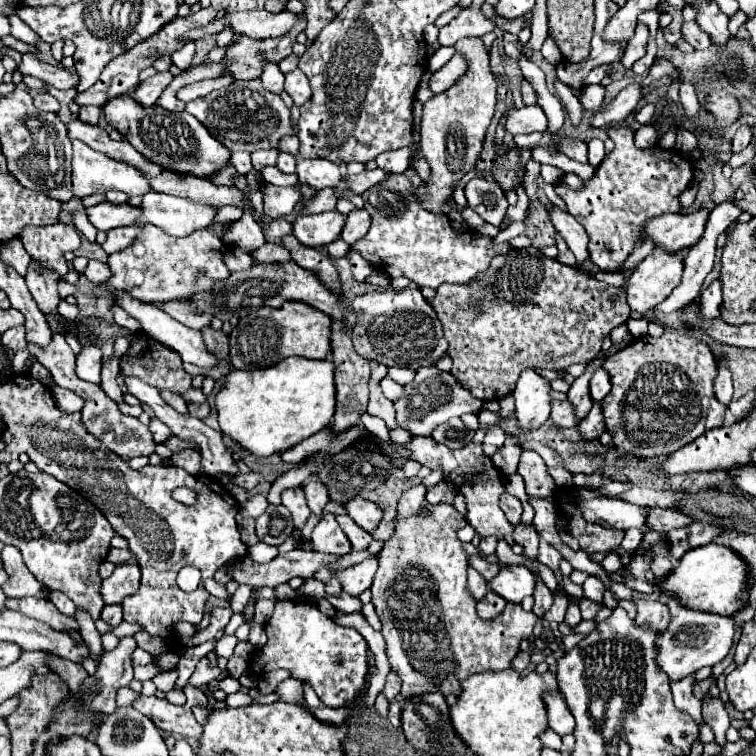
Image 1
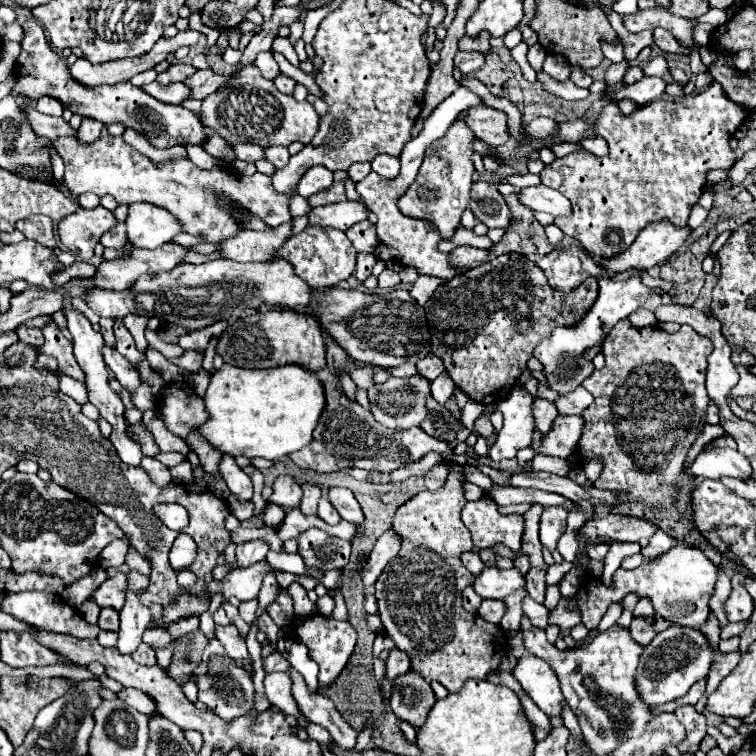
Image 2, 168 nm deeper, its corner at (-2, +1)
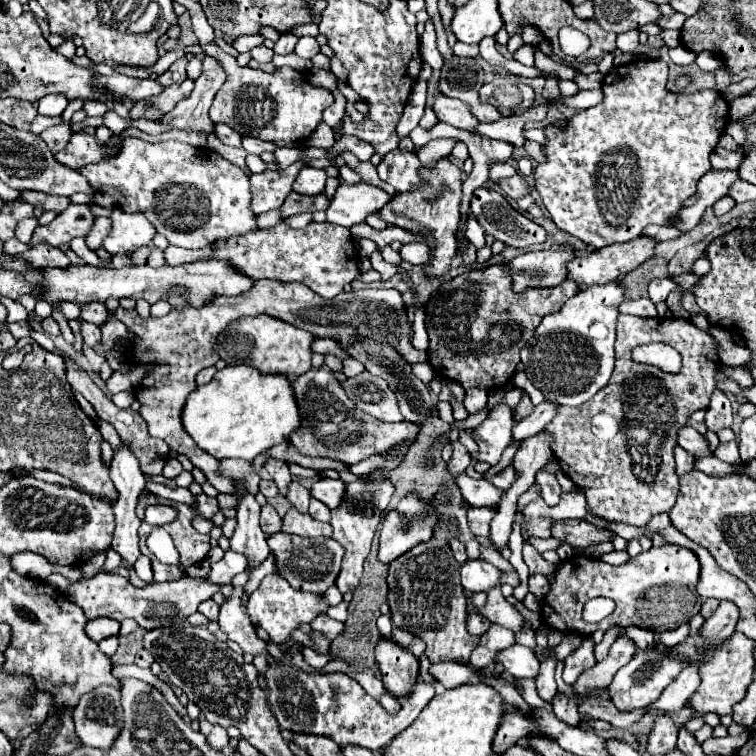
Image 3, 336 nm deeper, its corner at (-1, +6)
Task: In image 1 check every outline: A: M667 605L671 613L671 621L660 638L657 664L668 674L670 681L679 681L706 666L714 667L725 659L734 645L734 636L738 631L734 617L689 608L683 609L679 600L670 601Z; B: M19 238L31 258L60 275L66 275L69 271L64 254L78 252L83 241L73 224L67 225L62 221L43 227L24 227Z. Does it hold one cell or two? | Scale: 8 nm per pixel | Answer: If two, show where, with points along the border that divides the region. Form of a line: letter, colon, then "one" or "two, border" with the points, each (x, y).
A: one
B: one

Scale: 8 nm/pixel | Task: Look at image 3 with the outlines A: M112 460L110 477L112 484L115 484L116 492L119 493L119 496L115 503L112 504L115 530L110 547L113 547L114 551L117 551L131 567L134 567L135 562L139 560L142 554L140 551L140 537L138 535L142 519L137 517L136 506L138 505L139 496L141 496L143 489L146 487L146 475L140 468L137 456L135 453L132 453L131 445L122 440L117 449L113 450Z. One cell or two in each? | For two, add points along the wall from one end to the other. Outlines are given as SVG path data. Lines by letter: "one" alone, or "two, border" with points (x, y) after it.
A: one

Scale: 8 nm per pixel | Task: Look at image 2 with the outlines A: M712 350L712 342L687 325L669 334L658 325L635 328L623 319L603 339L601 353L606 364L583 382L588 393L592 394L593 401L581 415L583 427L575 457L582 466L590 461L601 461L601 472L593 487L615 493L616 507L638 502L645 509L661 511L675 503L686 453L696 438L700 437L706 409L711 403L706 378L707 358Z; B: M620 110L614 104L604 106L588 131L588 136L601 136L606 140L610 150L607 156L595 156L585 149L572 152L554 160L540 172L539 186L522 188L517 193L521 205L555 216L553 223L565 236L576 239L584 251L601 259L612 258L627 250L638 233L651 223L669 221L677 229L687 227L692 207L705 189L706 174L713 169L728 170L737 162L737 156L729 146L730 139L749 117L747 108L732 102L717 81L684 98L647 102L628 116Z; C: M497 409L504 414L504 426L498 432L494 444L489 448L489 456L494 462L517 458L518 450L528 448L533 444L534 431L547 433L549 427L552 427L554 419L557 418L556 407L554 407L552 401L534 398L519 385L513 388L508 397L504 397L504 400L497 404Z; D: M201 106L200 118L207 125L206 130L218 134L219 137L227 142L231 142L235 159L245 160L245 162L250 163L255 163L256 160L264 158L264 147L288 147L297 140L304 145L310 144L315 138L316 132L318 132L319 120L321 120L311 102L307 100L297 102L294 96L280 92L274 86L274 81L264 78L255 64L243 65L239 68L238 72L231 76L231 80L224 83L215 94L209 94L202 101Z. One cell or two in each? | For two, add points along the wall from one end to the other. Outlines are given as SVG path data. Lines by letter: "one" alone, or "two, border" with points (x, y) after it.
A: one
B: two, border (540, 183), (557, 189), (570, 203), (570, 214), (555, 217)
C: two, border (535, 398), (531, 402), (531, 415), (535, 429)
D: two, border (233, 145), (237, 142), (249, 142), (263, 148)

